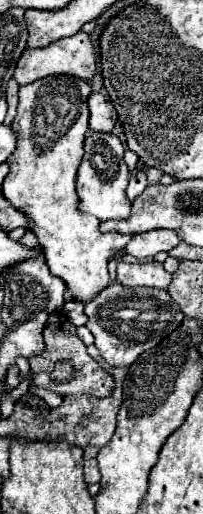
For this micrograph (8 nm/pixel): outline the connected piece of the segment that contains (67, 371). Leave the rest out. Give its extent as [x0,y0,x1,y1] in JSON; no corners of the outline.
[50,361,74,381]

